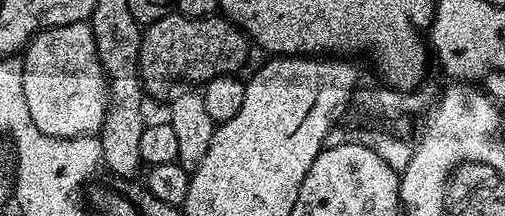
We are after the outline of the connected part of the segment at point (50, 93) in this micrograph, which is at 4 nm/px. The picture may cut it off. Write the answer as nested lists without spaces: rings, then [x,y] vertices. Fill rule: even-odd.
[[[78,21],[56,29],[41,29],[25,46],[22,54],[25,103],[39,133],[50,137],[89,137],[100,132],[106,118],[108,83],[94,45],[90,24]]]

